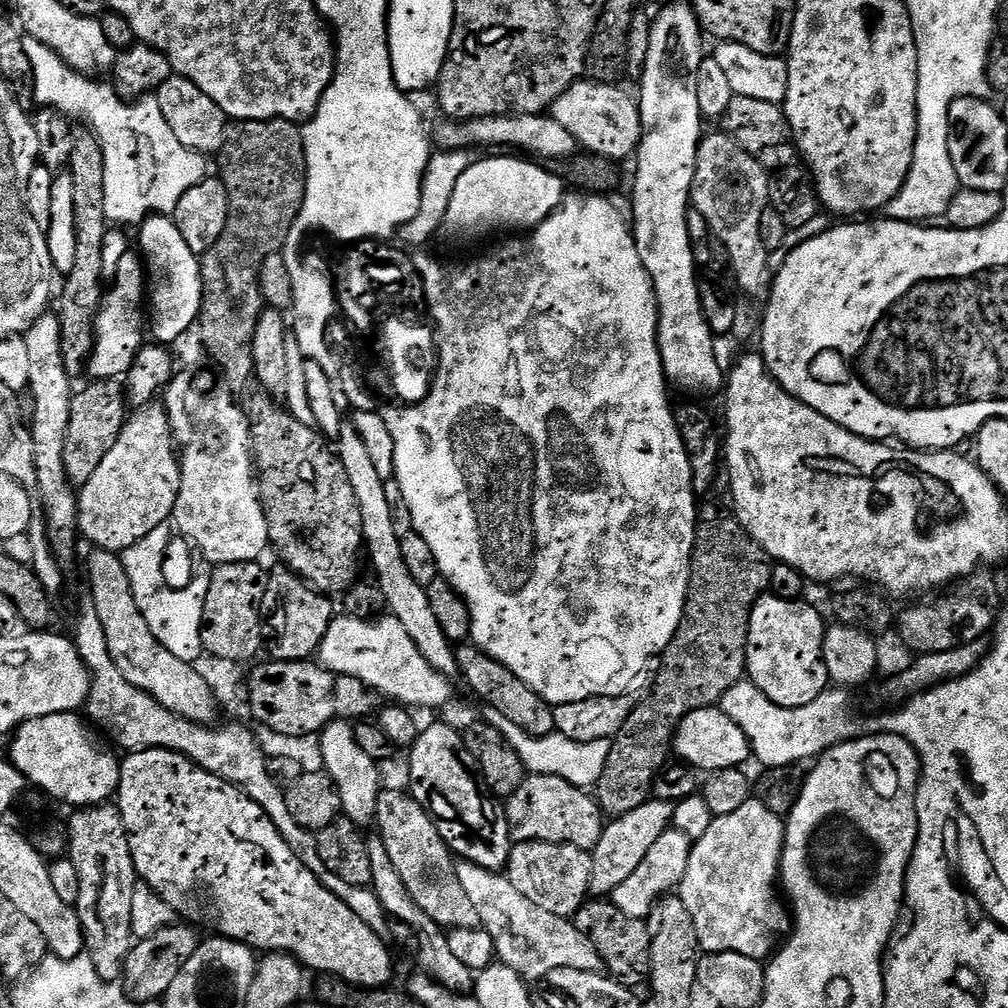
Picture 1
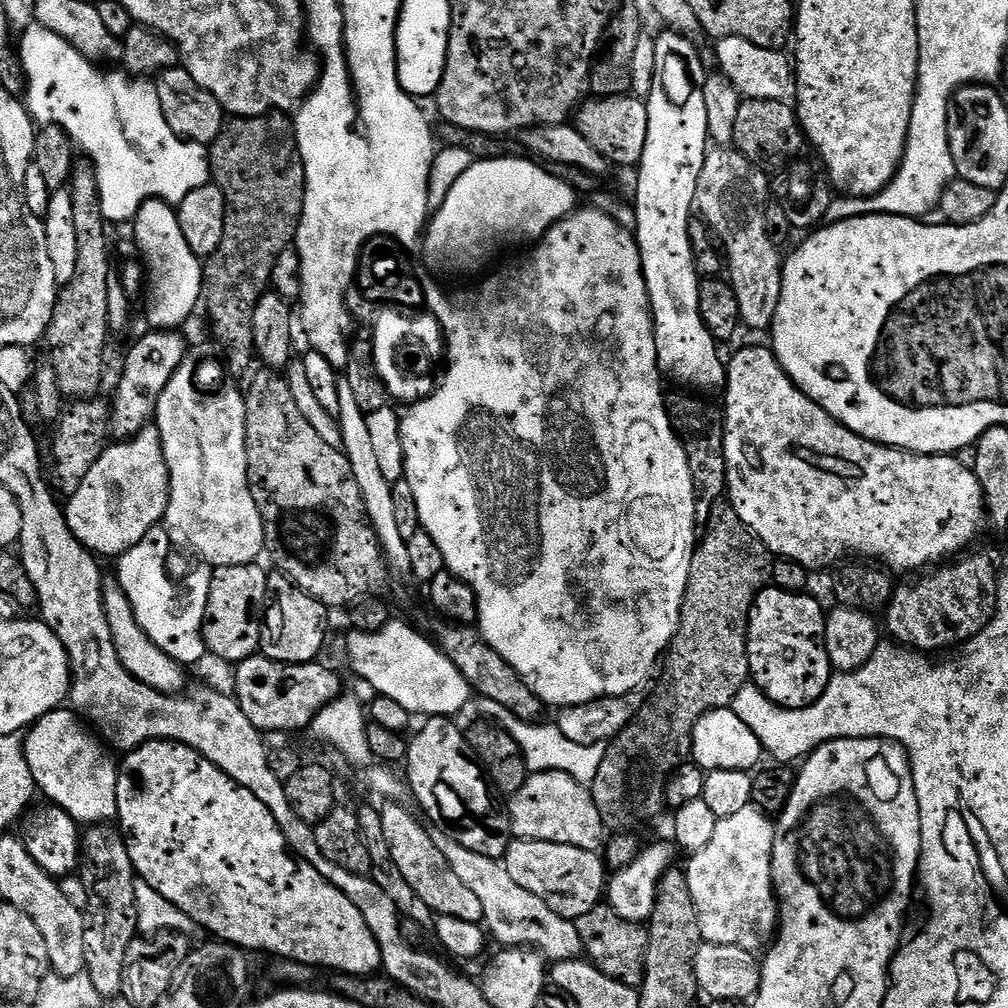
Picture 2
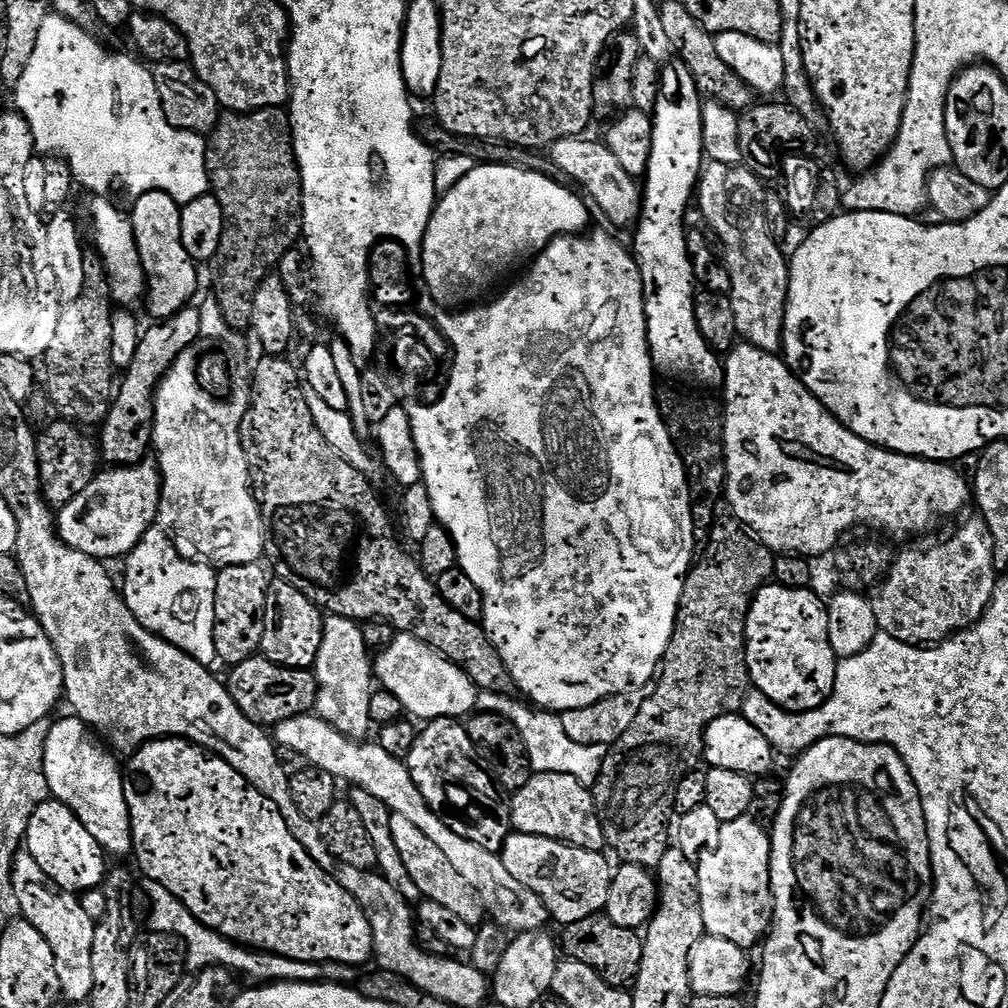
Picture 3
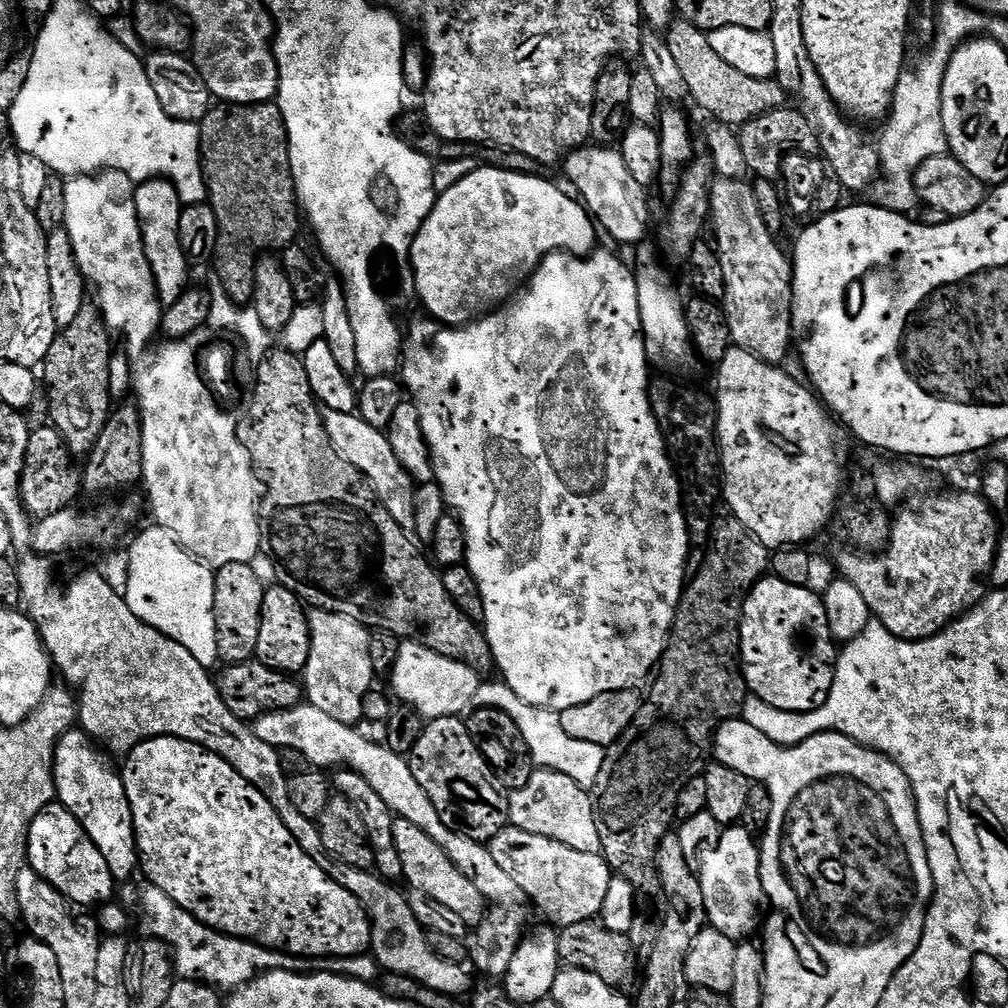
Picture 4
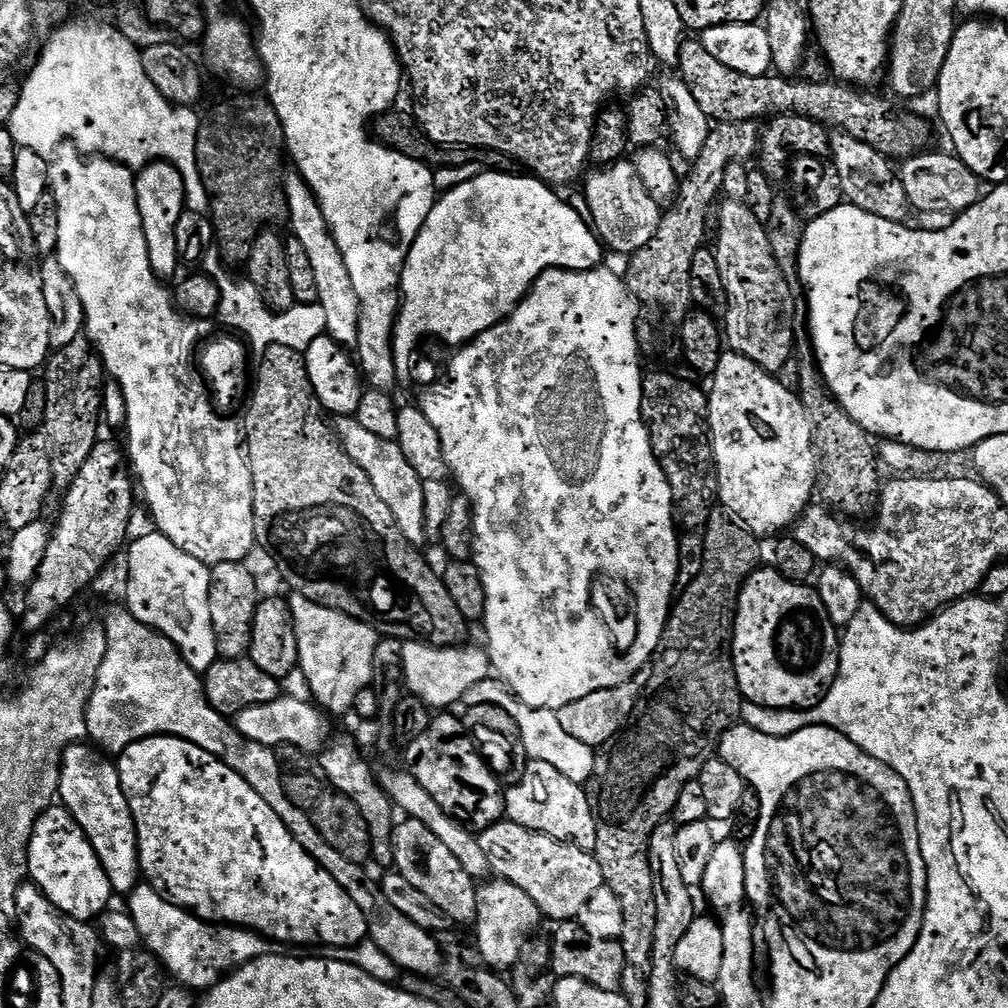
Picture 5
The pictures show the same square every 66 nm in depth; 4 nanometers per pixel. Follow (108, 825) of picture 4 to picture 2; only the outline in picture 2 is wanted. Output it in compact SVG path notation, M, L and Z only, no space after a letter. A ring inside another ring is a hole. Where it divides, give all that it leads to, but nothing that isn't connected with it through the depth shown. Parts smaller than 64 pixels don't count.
M64 711L46 714L27 729L23 737L24 752L28 756L34 782L41 793L45 792L52 799L49 801L55 807L69 812L77 825L108 824L117 819L117 761L108 757L109 749L93 735L89 725L75 711Z

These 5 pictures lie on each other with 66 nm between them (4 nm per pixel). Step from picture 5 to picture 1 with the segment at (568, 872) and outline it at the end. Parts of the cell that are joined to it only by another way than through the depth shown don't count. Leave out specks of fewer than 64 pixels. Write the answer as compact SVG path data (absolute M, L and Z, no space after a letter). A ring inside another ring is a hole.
M526 840L513 843L506 875L514 888L526 894L534 906L542 906L542 910L550 910L550 914L572 918L592 891L592 858L585 849L573 844Z

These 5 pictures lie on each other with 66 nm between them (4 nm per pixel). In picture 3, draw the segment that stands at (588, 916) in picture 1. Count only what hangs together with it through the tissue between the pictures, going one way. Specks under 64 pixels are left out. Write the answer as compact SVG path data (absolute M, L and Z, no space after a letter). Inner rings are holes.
M597 914L590 918L582 918L582 922L567 925L563 932L562 948L563 951L564 948L568 951L565 952L567 959L577 960L590 966L607 984L613 984L615 988L627 989L635 981L638 970L642 966L642 950L644 949L644 941L639 931L623 929L622 926L616 926L607 914Z

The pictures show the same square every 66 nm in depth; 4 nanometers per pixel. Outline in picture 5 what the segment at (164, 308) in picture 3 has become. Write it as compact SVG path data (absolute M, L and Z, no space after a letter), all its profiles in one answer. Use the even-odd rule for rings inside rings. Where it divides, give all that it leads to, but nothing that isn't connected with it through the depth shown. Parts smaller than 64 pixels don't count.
M158 160L148 164L135 173L136 197L138 198L138 214L142 218L142 230L146 234L146 250L150 254L150 264L157 276L169 278L176 272L176 267L181 267L182 261L178 254L176 231L178 218L186 210L184 199L184 179L173 164L165 160Z

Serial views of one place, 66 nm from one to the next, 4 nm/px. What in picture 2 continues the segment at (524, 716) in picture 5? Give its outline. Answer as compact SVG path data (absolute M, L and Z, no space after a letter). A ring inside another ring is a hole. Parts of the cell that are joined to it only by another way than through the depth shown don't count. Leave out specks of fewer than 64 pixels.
M481 699L479 703L481 710L484 711L481 713L485 717L501 724L520 743L528 763L529 773L565 772L570 774L570 778L574 778L579 784L591 786L594 782L594 774L598 774L598 766L602 766L605 745L591 744L590 746L582 746L578 742L570 742L570 738L566 738L566 734L562 734L562 730L557 728L555 723L548 722L548 724L544 724L545 722L537 722L527 724L518 718L514 718L514 714L510 714L510 710L502 710L502 706L498 706L498 702Z

